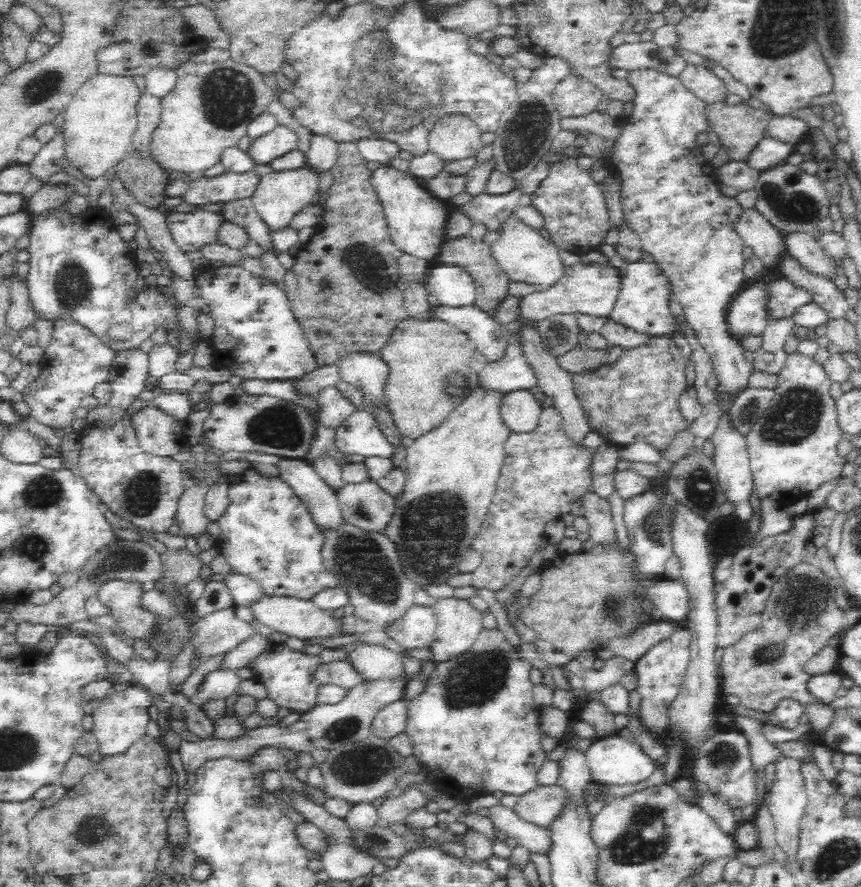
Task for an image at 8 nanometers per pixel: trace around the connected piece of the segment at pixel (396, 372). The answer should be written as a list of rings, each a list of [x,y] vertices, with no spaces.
[[[409,316],[396,323],[390,338],[376,354],[386,362],[389,369],[384,382],[383,400],[388,413],[393,418],[393,423],[403,436],[415,439],[440,426],[448,418],[448,414],[464,402],[467,394],[476,389],[478,368],[474,358],[476,350],[475,343],[457,326],[449,322]]]

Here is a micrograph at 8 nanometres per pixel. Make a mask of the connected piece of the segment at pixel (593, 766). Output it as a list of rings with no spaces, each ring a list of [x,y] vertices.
[[[617,734],[595,738],[585,751],[585,757],[594,784],[603,786],[636,784],[649,778],[655,770],[651,754],[642,750],[641,746],[634,742],[633,739],[623,738]]]

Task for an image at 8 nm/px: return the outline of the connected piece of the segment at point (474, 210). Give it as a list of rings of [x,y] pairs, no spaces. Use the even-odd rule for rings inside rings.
[[[516,186],[508,194],[478,194],[456,210],[473,224],[483,224],[490,231],[497,230],[498,225],[522,203],[524,200]]]

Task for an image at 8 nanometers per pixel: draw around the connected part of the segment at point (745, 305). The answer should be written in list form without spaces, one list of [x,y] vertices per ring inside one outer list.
[[[756,280],[742,292],[739,292],[729,303],[726,314],[730,323],[730,331],[735,338],[744,334],[763,334],[763,328],[770,322],[765,318],[765,283]]]

